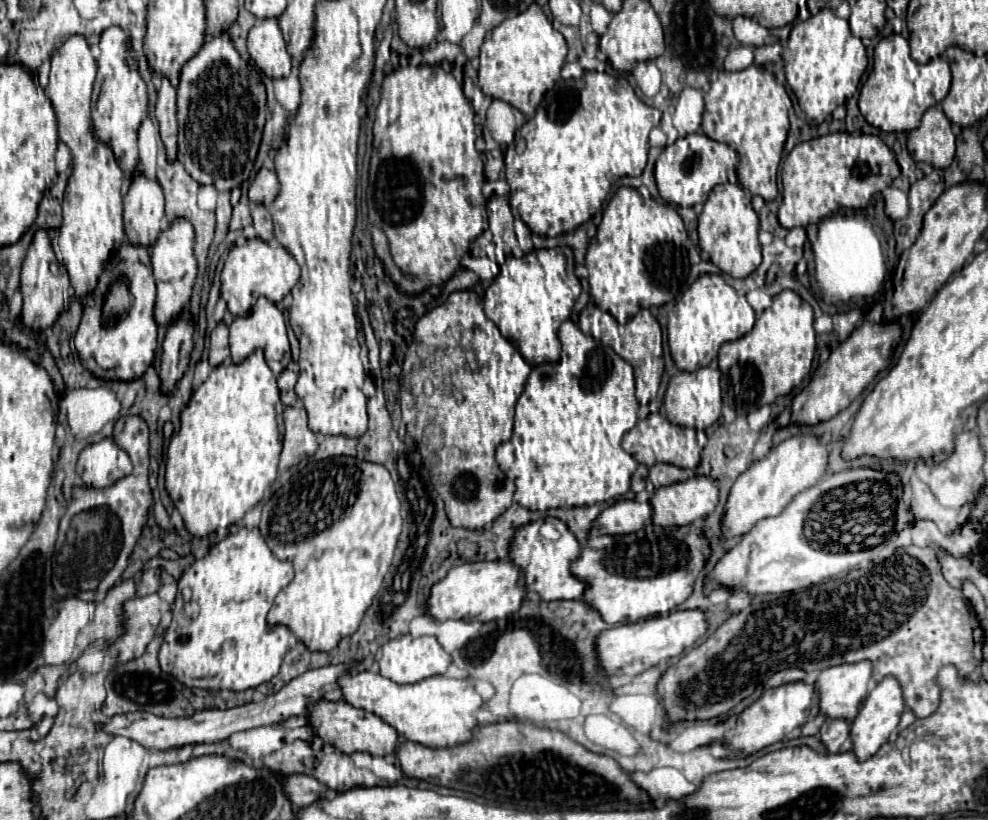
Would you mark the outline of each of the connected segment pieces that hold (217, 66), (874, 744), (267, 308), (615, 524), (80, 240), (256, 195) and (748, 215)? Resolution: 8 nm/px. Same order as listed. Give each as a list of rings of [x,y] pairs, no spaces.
[[[228,34],[210,38],[200,48],[200,52],[184,64],[178,84],[178,126],[180,126],[178,148],[184,158],[182,164],[186,166],[186,172],[198,184],[202,186],[212,184],[220,192],[232,190],[234,186],[248,182],[256,162],[264,120],[266,120],[266,90],[262,82],[258,82],[258,74],[248,66],[248,62],[240,58]]]
[[[886,676],[884,680],[880,680],[866,696],[862,710],[858,712],[858,716],[852,720],[852,750],[856,752],[856,756],[860,760],[868,760],[872,754],[878,752],[878,748],[890,740],[890,734],[898,728],[900,716],[904,710],[904,698],[902,698],[902,688],[898,684],[898,680],[894,676]]]
[[[258,298],[258,302],[254,304],[254,308],[248,316],[234,318],[234,322],[230,324],[230,350],[232,350],[232,362],[234,364],[240,364],[240,360],[246,360],[258,348],[264,350],[264,358],[276,376],[292,360],[290,344],[288,344],[288,336],[286,336],[284,314],[274,304],[270,304],[266,298]]]
[[[618,500],[598,516],[594,528],[598,534],[628,534],[638,532],[650,520],[652,506],[648,502],[640,504],[636,500]]]
[[[70,36],[58,48],[58,54],[52,58],[48,98],[50,98],[52,108],[56,112],[58,138],[60,138],[60,142],[64,142],[68,146],[70,156],[72,156],[72,174],[70,174],[66,194],[64,194],[64,220],[62,220],[60,236],[58,236],[59,248],[53,248],[53,250],[58,262],[66,266],[66,270],[70,274],[70,284],[72,284],[78,300],[82,300],[88,292],[92,292],[92,288],[96,288],[100,272],[104,270],[104,262],[126,240],[124,224],[122,224],[122,196],[120,196],[124,174],[122,174],[112,150],[104,142],[94,138],[92,122],[90,122],[94,76],[96,76],[96,62],[94,62],[94,56],[90,52],[88,42],[82,36]]]
[[[262,168],[256,174],[256,178],[254,178],[254,182],[252,182],[250,190],[248,190],[248,198],[254,204],[270,206],[272,200],[278,196],[278,192],[280,192],[280,182],[278,182],[276,172]]]
[[[718,184],[708,194],[702,214],[698,216],[700,248],[710,256],[722,272],[732,278],[746,278],[760,266],[760,242],[758,242],[758,214],[750,204],[750,196],[738,184]]]

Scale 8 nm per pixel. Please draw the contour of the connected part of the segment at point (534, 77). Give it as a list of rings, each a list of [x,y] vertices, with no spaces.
[[[532,4],[520,16],[504,20],[496,26],[488,40],[480,48],[480,88],[486,96],[504,100],[518,108],[524,116],[534,116],[536,106],[544,94],[560,78],[560,70],[566,60],[566,40],[554,30],[546,14],[538,4]]]

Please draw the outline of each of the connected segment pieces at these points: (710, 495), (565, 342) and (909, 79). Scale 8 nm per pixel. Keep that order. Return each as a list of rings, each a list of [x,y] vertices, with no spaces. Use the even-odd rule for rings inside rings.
[[[696,476],[686,482],[658,488],[650,504],[654,506],[654,524],[684,526],[714,512],[718,488],[712,478]]]
[[[572,320],[560,326],[558,338],[562,342],[560,360],[536,366],[532,370],[516,404],[514,434],[508,444],[502,444],[496,450],[496,460],[502,472],[516,484],[514,502],[534,512],[546,512],[550,508],[592,506],[622,496],[630,490],[630,478],[638,466],[636,460],[620,446],[622,436],[632,430],[638,420],[632,366],[610,346],[598,348],[596,340],[584,336]]]
[[[890,34],[874,48],[874,64],[868,80],[864,82],[858,99],[858,107],[868,124],[884,132],[908,132],[920,124],[922,114],[938,106],[950,90],[950,66],[948,60],[938,56],[928,64],[918,64],[910,58],[908,40],[900,34]]]

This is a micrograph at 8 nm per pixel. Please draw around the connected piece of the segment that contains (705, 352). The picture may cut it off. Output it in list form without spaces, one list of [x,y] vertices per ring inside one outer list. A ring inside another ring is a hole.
[[[720,274],[700,276],[676,302],[668,314],[668,346],[678,370],[694,372],[696,368],[708,366],[720,346],[730,340],[738,340],[748,334],[754,326],[754,310],[746,302],[744,294],[738,294],[724,282]]]

